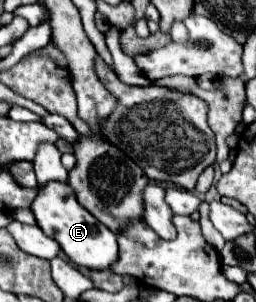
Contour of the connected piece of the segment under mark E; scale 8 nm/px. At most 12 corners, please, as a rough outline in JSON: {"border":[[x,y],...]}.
{"border":[[69,183],[39,187],[31,211],[75,265],[107,269],[117,235]]}

